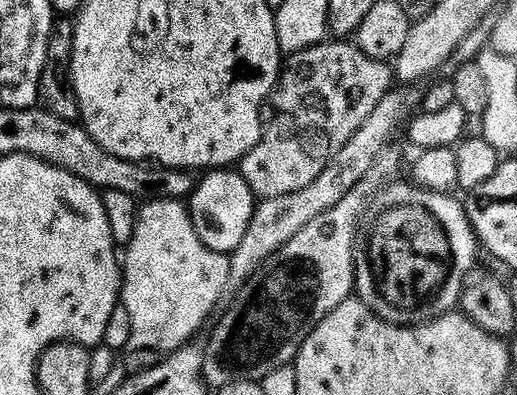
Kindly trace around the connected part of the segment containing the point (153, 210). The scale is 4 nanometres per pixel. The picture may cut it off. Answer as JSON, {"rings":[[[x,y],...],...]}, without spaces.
{"rings":[[[152,198],[140,208],[136,216],[136,225],[132,228],[132,240],[128,244],[128,250],[122,256],[122,306],[127,310],[130,318],[130,330],[128,331],[128,344],[136,350],[162,350],[164,354],[173,353],[183,345],[187,345],[191,338],[204,324],[204,320],[213,312],[214,306],[220,300],[224,287],[228,284],[228,275],[234,272],[233,261],[227,255],[214,252],[204,245],[201,229],[197,228],[195,219],[189,205],[183,199]]]}

